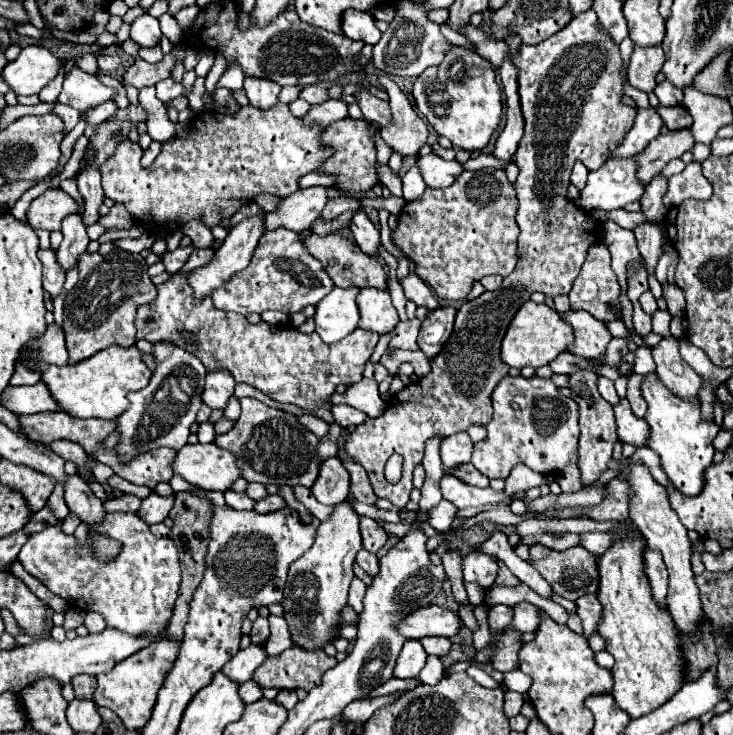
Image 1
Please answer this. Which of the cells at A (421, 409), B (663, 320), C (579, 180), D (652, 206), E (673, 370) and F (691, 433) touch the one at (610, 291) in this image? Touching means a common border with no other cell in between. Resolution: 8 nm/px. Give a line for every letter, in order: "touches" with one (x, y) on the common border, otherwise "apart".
A: touches (581, 265)
B: apart
C: apart
D: apart
E: apart
F: apart

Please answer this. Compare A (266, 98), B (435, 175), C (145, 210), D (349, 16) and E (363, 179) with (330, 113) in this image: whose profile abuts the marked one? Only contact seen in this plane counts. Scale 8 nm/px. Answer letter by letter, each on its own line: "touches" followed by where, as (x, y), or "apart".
A: apart
B: apart
C: touches (309, 126)
D: apart
E: touches (335, 121)

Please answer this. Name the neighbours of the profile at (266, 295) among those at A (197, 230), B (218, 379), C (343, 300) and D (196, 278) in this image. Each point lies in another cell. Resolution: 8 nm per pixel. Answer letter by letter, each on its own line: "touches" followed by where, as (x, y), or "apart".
A: apart
B: apart
C: touches (325, 296)
D: touches (240, 270)

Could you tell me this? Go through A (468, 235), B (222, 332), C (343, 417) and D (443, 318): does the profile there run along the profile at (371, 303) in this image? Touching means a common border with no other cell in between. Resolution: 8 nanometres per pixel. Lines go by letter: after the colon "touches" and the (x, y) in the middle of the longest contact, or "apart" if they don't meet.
A: apart
B: touches (370, 330)
C: apart
D: apart

